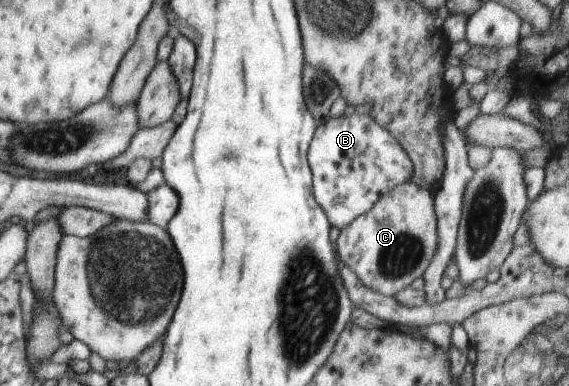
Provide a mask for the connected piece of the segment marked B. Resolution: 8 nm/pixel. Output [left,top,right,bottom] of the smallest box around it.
[307,113,413,229]

